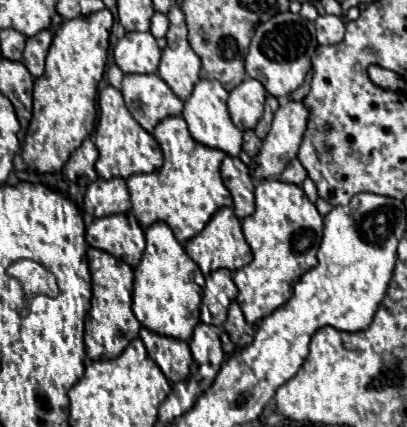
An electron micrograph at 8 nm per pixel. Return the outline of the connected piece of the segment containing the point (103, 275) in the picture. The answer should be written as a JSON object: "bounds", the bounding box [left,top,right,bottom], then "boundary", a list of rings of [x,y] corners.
{"bounds":[84,248,140,360],"boundary":[[[98,248],[88,250],[88,266],[92,274],[92,308],[88,312],[84,332],[86,354],[92,360],[116,358],[140,332],[140,322],[132,312],[134,272],[124,260]]]}

